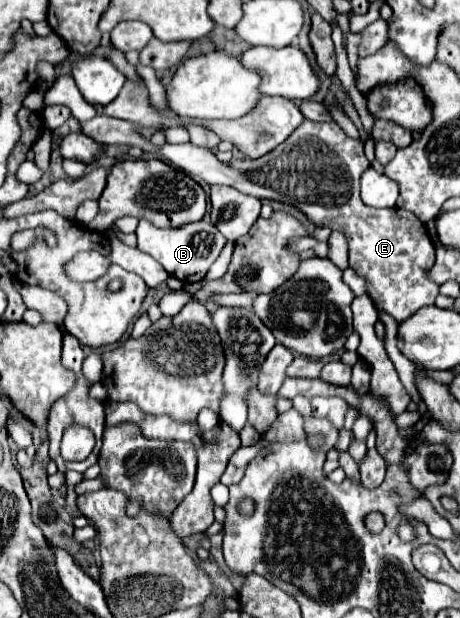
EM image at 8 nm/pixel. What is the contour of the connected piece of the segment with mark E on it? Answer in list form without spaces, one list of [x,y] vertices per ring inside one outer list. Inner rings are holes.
[[[96,115],[94,119],[80,123],[80,129],[84,135],[90,135],[106,145],[126,143],[140,147],[144,153],[164,155],[164,159],[172,161],[176,169],[194,179],[204,179],[210,185],[230,185],[256,199],[292,205],[316,227],[342,231],[348,239],[348,263],[354,265],[354,271],[366,279],[368,297],[374,301],[378,311],[388,313],[396,321],[408,319],[420,307],[434,305],[440,287],[426,277],[436,259],[434,243],[426,231],[426,225],[406,209],[374,209],[362,203],[360,175],[370,165],[364,155],[364,143],[348,137],[334,121],[318,123],[306,119],[282,145],[278,145],[278,149],[266,153],[266,157],[254,161],[244,159],[232,165],[220,163],[210,149],[194,147],[192,143],[166,143],[156,149],[138,135],[132,123],[106,115]]]

